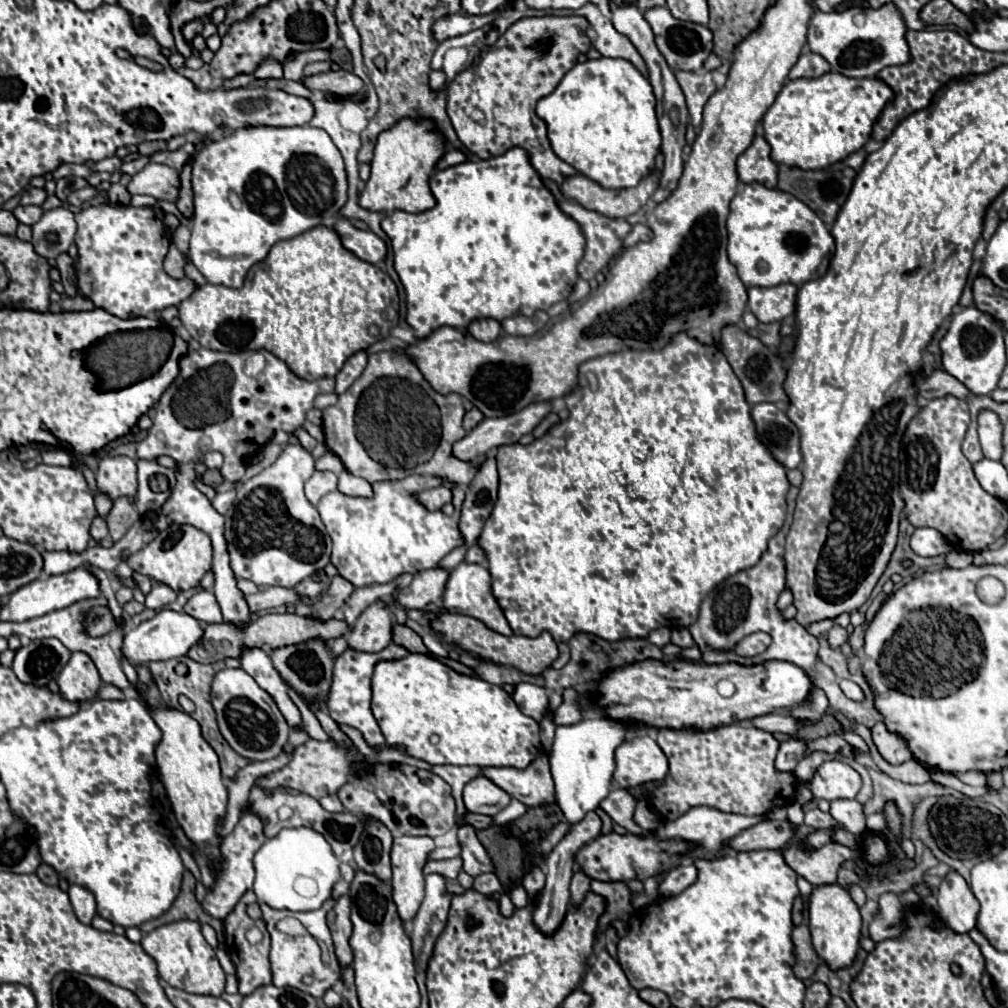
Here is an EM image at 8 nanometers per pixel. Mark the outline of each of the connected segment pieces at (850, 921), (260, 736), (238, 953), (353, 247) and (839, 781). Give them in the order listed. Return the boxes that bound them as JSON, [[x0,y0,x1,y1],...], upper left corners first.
[[808,883,862,969],[212,669,290,761],[224,891,272,995],[334,219,388,265],[798,761,862,799]]

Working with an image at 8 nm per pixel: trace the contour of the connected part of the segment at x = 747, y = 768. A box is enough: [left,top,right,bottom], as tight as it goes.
[652,723,796,821]

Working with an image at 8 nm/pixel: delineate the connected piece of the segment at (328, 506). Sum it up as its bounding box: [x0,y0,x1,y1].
[318,475,462,589]

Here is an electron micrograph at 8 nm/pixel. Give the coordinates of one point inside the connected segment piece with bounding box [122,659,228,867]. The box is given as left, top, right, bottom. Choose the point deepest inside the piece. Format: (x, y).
(188, 766)

